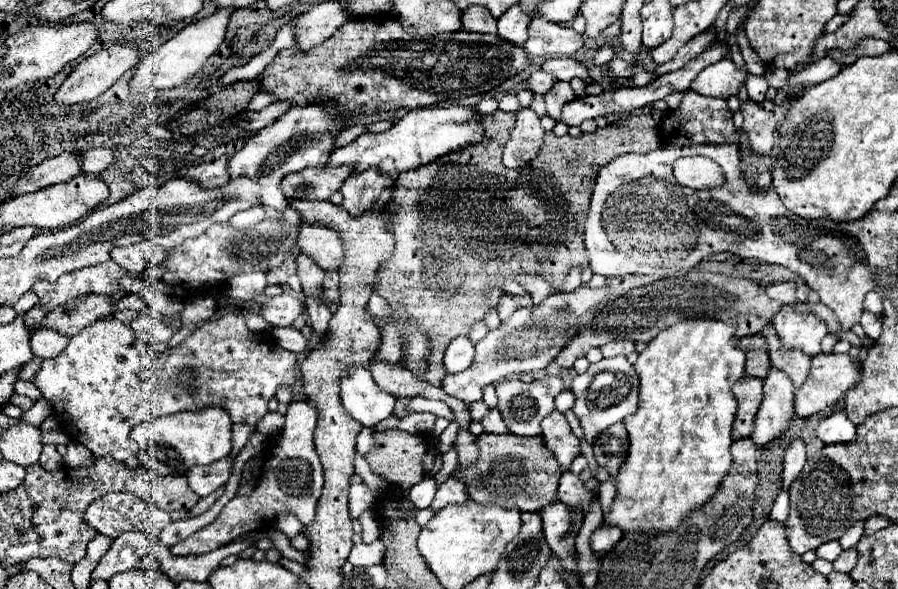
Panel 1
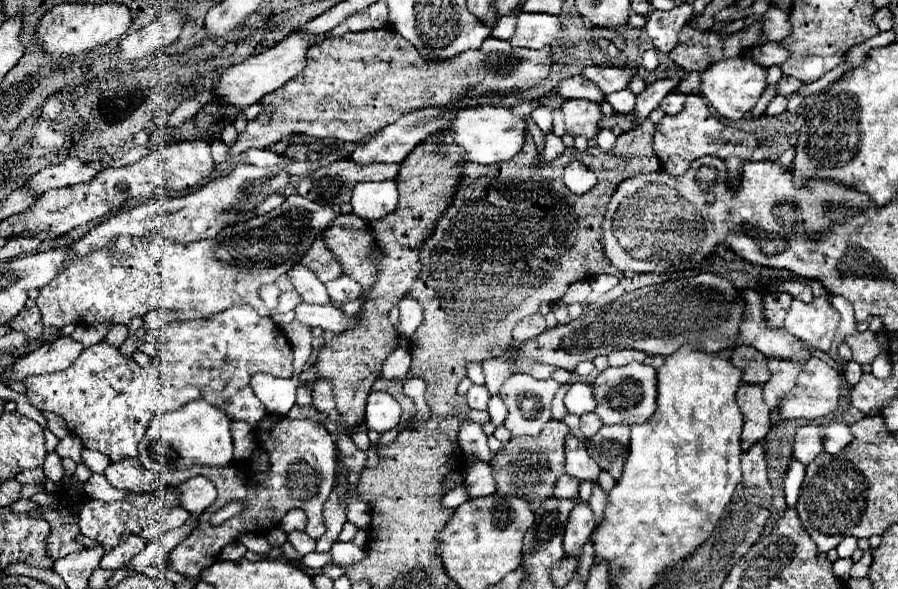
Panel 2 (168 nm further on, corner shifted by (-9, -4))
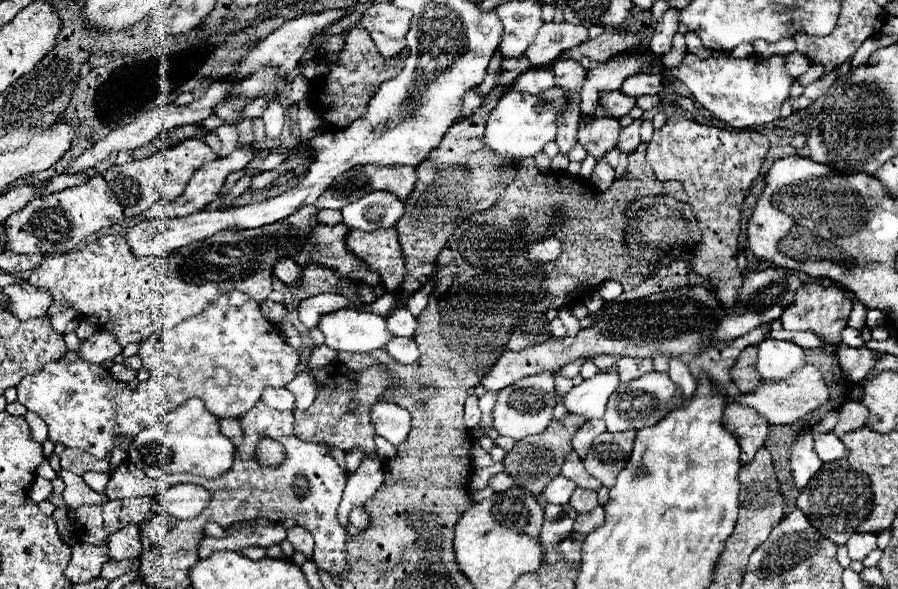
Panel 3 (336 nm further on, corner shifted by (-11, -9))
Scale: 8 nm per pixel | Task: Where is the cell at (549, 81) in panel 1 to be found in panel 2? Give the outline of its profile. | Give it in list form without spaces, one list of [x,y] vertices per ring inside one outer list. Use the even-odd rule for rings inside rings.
[[[571,76],[571,78],[561,80],[557,86],[557,94],[561,98],[585,98],[585,100],[593,100],[593,102],[601,102],[605,98],[601,94],[601,90],[583,76]]]

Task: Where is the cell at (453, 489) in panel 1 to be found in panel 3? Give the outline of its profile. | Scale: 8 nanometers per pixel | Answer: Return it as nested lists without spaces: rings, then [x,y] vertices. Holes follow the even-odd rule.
[[[497,473],[491,477],[491,487],[495,491],[507,491],[513,485],[513,479],[509,473]]]

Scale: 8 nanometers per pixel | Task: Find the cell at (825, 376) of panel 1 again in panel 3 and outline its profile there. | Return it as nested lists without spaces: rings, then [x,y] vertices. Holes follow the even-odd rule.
[[[803,365],[801,369],[797,369],[795,373],[791,373],[791,377],[785,377],[783,381],[761,381],[761,385],[757,389],[753,389],[751,393],[741,393],[737,397],[729,397],[727,401],[739,401],[747,407],[753,407],[759,415],[763,415],[769,425],[789,425],[799,421],[801,417],[805,417],[809,411],[819,409],[821,405],[825,405],[829,401],[829,387],[823,381],[821,373],[817,367],[813,365]]]

